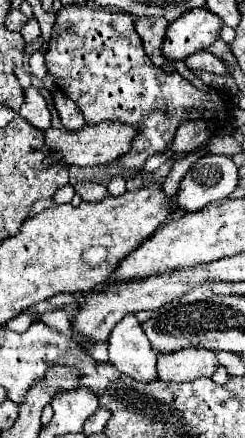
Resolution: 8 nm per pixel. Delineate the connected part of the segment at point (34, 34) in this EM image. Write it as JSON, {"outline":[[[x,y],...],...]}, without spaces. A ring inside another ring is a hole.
{"outline":[[[30,19],[28,25],[26,25],[20,33],[22,33],[22,37],[24,37],[24,43],[30,45],[34,39],[40,37],[40,25],[38,25],[38,21],[36,21],[36,19]]]}

